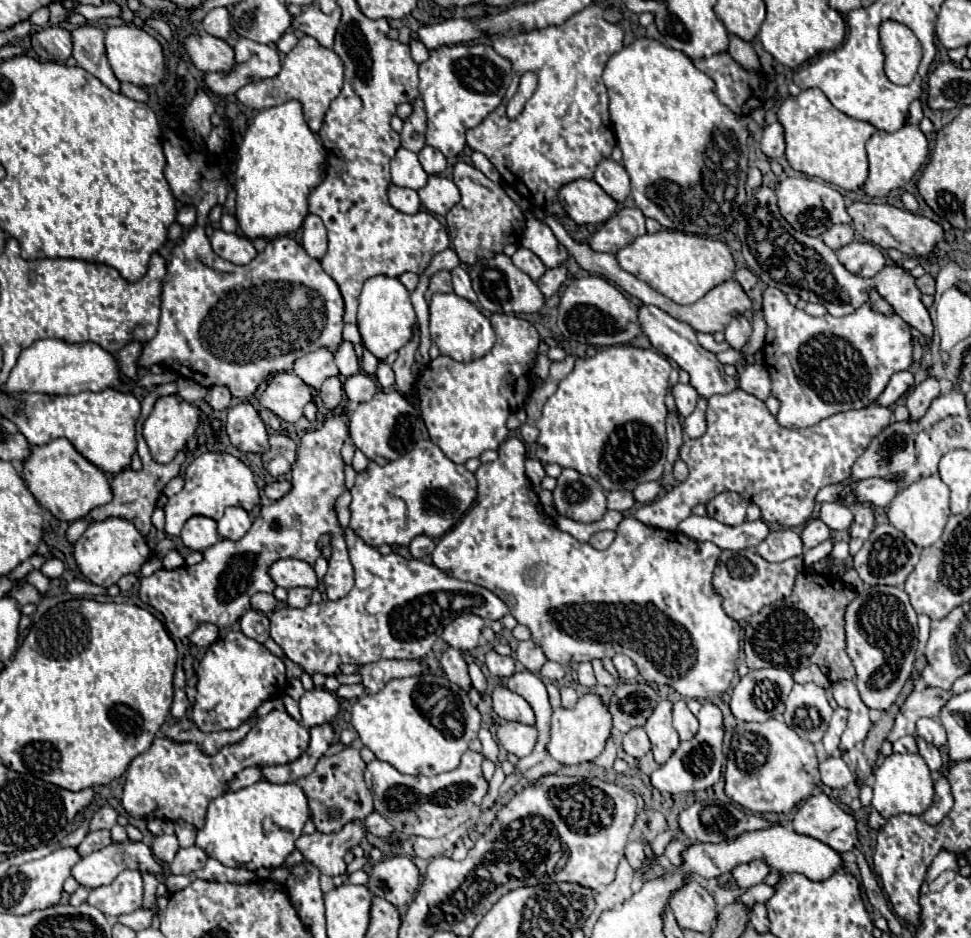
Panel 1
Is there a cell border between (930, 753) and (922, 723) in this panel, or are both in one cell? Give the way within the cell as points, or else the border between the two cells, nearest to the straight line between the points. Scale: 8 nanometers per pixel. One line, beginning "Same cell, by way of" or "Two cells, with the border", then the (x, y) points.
Two cells, with the border (915, 734), (921, 736), (921, 738), (924, 738), (928, 743), (934, 744), (939, 749)

